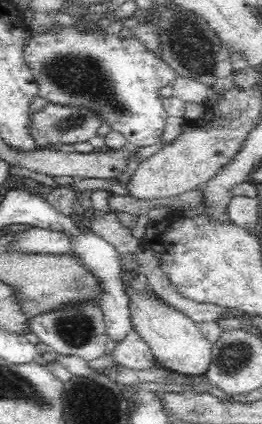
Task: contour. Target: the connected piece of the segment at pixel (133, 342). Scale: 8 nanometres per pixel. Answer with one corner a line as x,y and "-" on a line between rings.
133,326
128,329
124,337
120,337
120,341
117,341
114,349
107,356
117,365
130,369
147,369
157,365
149,345

